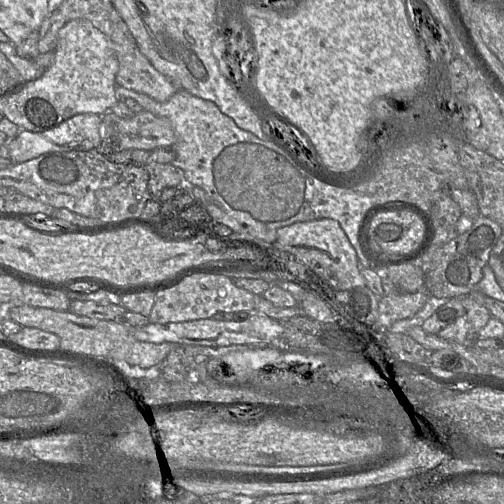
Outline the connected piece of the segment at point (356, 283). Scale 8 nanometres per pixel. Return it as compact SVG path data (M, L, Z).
M331 218L300 221L278 229L273 246L287 251L335 291L365 286L357 253L338 221Z

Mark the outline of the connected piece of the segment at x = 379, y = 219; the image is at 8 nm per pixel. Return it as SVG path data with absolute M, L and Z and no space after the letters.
M396 209L378 213L371 221L369 234L386 253L398 255L415 251L429 233L428 224L412 209Z

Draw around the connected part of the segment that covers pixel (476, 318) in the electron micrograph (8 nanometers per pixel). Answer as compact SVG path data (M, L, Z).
M462 297L462 304L465 308L463 316L443 328L439 336L447 341L474 346L479 340L480 330L490 320L490 312L473 298Z

